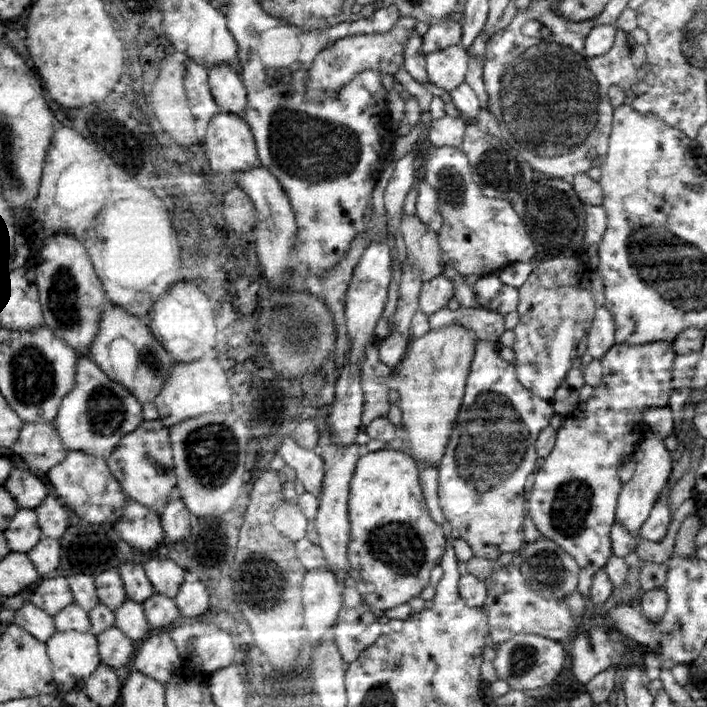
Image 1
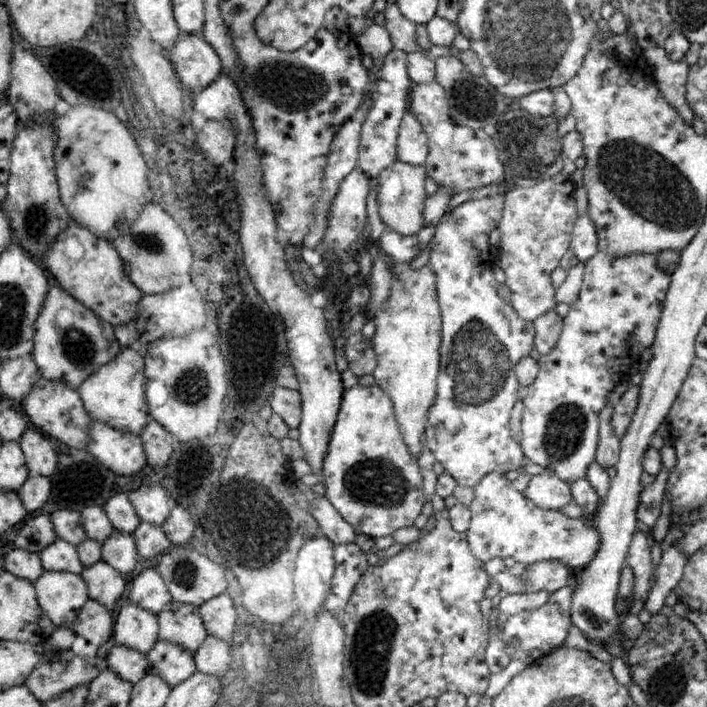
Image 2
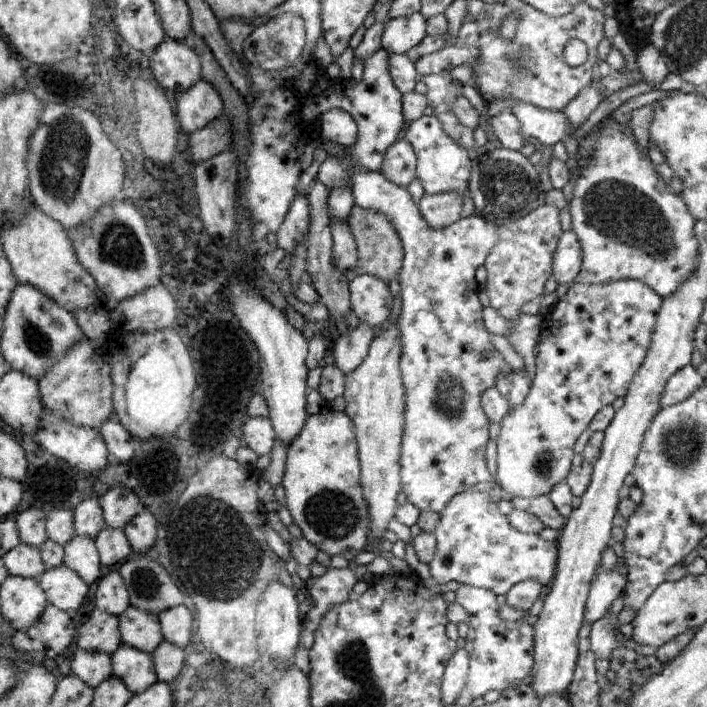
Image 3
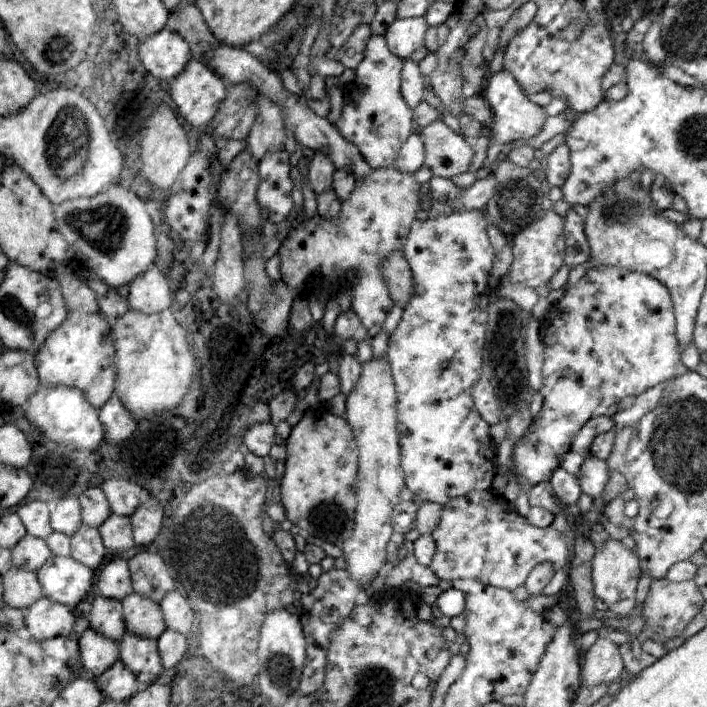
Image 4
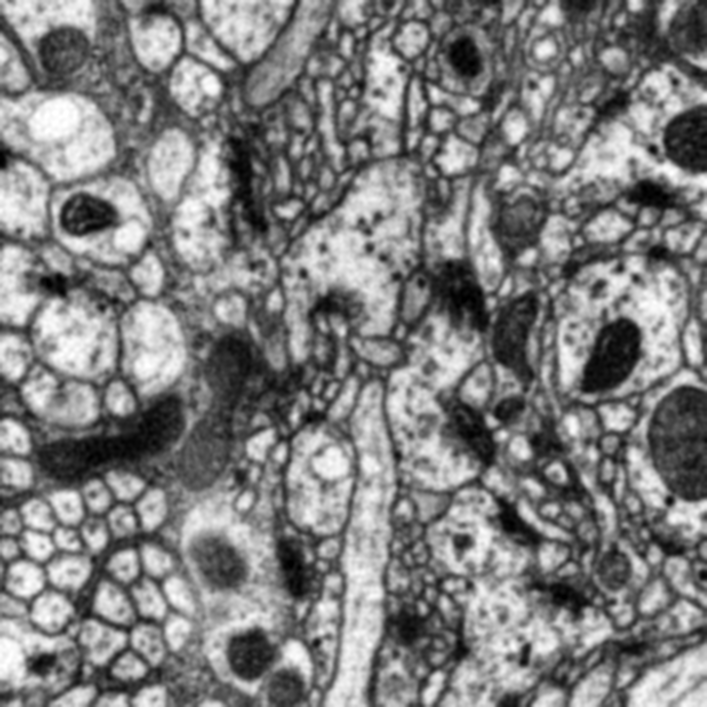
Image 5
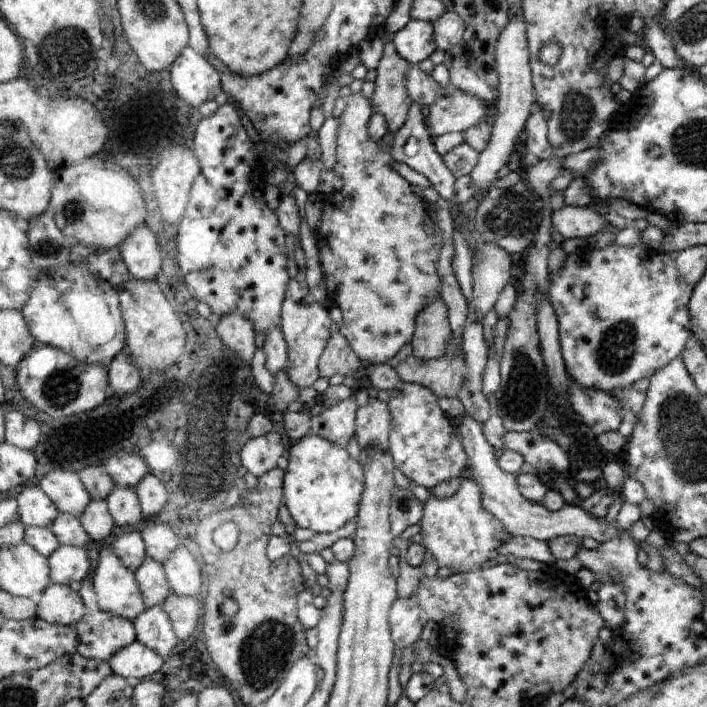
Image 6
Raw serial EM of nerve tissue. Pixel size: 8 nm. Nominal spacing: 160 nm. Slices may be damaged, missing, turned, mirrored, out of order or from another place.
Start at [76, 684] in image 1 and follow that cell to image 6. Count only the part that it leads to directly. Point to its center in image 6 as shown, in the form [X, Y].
[21, 571]

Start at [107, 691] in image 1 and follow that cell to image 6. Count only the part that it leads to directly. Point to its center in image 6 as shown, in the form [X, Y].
[60, 604]

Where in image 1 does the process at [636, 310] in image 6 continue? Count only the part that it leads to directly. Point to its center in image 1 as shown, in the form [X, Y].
[573, 499]

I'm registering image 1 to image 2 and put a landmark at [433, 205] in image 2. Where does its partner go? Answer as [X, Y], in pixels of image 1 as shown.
[459, 274]

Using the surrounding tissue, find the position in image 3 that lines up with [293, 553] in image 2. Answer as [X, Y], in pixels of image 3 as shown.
[254, 576]

